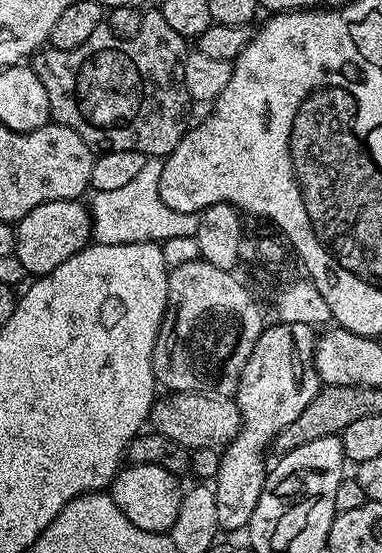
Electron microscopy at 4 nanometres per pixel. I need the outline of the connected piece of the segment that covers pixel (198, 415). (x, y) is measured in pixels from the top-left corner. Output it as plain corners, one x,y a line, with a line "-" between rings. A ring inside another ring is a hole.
174,393
161,396
152,405
150,425
155,432
174,439
186,450
210,447
220,449
240,434
240,412
235,400
207,393

